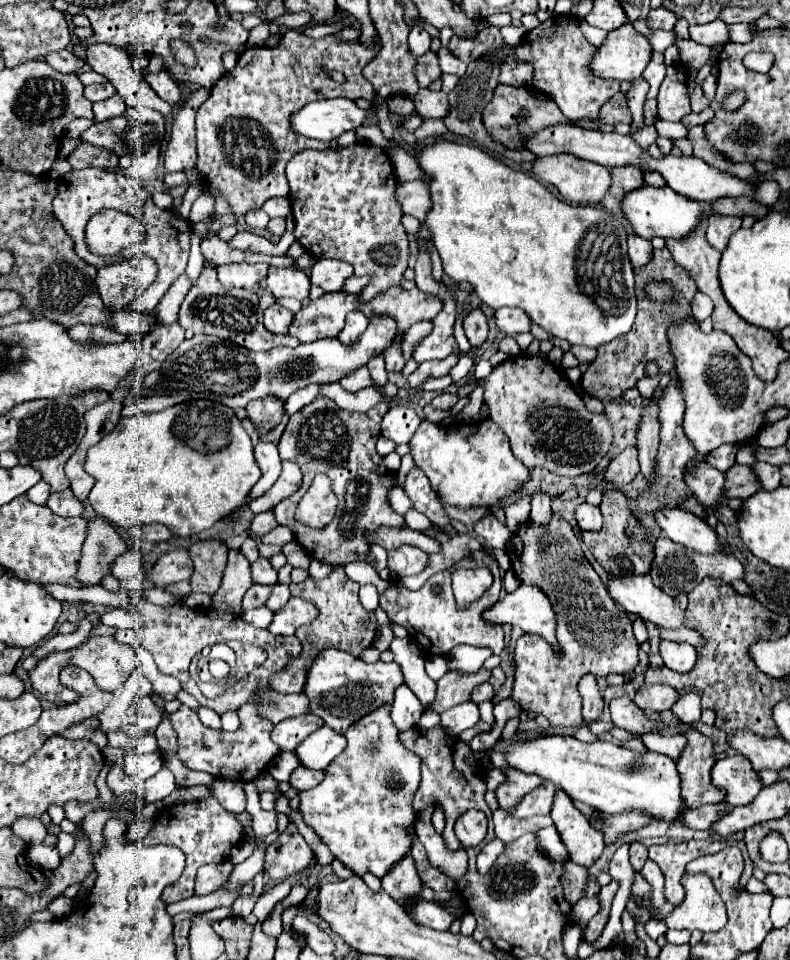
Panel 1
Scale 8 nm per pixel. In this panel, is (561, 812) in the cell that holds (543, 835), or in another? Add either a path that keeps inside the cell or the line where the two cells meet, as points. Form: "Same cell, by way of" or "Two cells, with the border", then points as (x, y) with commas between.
Two cells, with the border (551, 823), (556, 827), (556, 830), (560, 835), (560, 840), (564, 843), (565, 849), (567, 850), (569, 856), (568, 861)

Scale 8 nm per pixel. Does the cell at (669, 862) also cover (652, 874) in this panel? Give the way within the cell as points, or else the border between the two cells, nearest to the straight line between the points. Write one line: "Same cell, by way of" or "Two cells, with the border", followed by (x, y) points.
Two cells, with the border (649, 859), (653, 860), (660, 867), (660, 870), (662, 870), (662, 874), (665, 878), (664, 894), (667, 903)

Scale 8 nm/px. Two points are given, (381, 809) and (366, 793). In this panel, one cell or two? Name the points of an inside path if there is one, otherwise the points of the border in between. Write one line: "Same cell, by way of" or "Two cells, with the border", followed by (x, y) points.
Same cell, by way of (375, 801)

